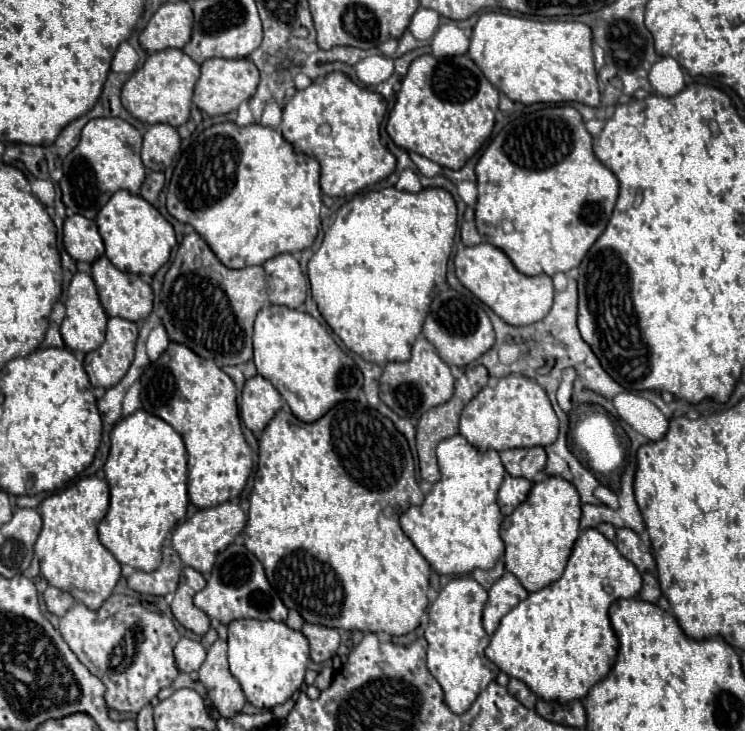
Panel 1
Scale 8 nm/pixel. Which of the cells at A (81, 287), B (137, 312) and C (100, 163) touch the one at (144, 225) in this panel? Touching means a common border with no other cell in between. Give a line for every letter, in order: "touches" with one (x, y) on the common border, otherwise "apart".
A: apart
B: touches (120, 269)
C: touches (112, 195)

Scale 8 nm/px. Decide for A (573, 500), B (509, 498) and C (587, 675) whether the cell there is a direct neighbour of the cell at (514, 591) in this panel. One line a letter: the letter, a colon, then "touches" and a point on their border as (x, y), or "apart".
A: touches (519, 581)
B: apart
C: touches (507, 613)

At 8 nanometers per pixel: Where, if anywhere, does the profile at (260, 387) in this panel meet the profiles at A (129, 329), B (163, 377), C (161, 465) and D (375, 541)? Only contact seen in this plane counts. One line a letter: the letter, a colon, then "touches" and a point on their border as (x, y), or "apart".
A: apart
B: touches (240, 416)
C: apart
D: touches (270, 421)

